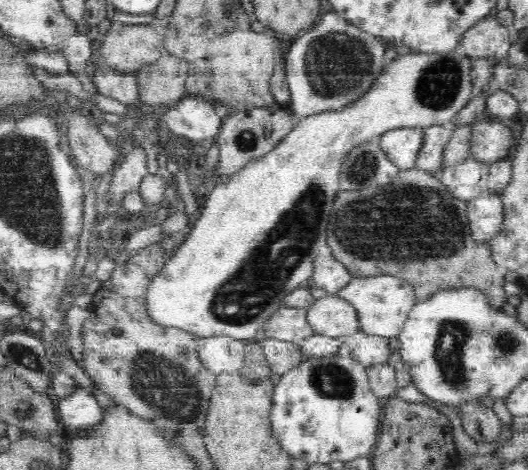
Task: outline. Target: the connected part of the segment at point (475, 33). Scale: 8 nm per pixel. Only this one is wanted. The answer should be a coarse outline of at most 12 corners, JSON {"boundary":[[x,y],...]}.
{"boundary":[[485,17],[465,32],[460,51],[503,61],[512,31]]}

